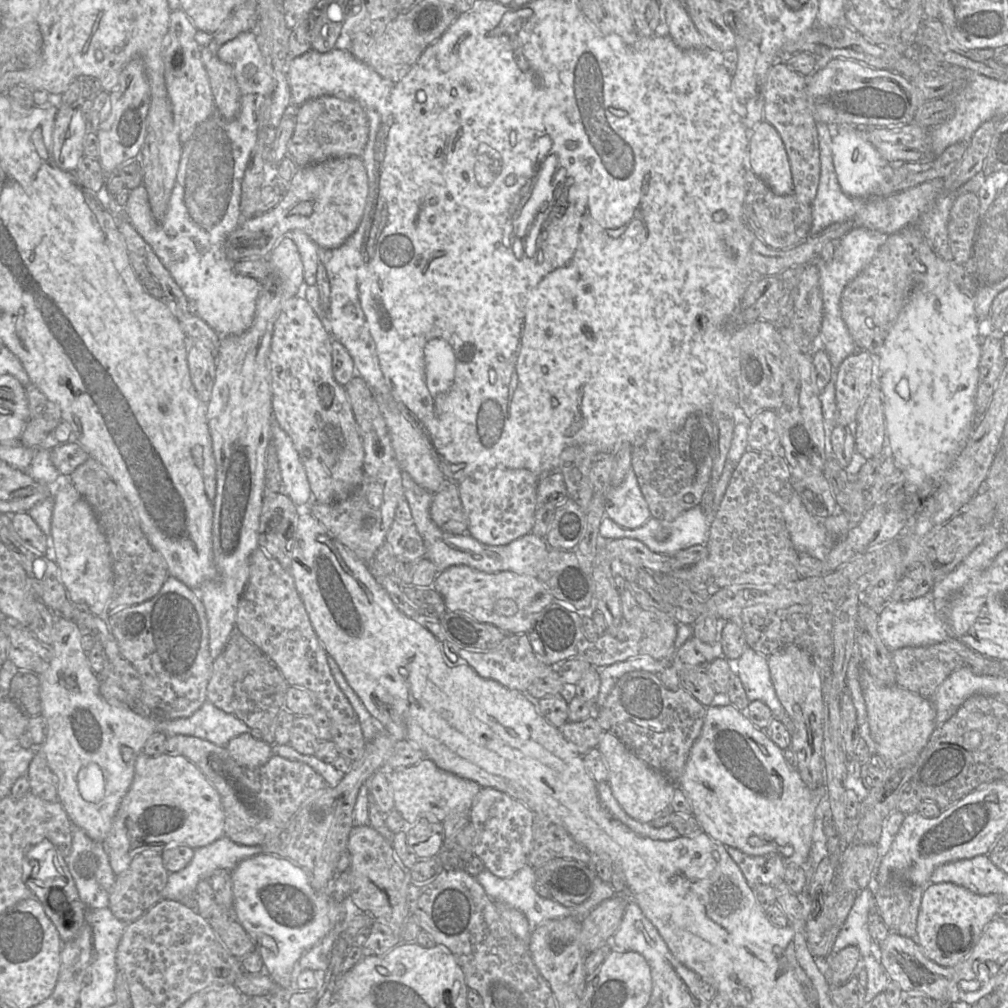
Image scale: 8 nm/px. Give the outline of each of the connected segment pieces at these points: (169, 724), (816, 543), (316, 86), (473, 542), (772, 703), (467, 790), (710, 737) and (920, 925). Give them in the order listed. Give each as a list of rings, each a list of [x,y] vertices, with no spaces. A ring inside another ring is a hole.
[[[208,700],[189,717],[156,718],[156,724],[158,732],[163,732],[167,736],[194,736],[225,748],[232,738],[243,733],[248,733],[255,739],[263,740],[259,730],[250,728],[236,716],[224,712]]]
[[[795,492],[784,504],[782,514],[795,550],[823,559],[834,543],[821,521],[807,511]]]
[[[337,48],[326,53],[309,50],[299,57],[291,58],[286,69],[286,76],[290,88],[290,104],[294,101],[296,107],[323,95],[352,99],[363,107],[368,117],[369,134],[361,158],[370,178],[377,183],[378,174],[374,173],[374,168],[377,168],[377,161],[373,157],[373,141],[395,83],[383,78],[370,66],[357,60],[348,49]]]
[[[402,472],[402,484],[404,498],[411,509],[413,523],[424,541],[425,556],[434,564],[438,574],[454,565],[467,565],[485,573],[512,571],[517,574],[538,576],[541,561],[548,553],[548,545],[544,538],[530,532],[508,544],[491,546],[479,542],[468,533],[456,535],[445,532],[434,523],[430,516],[434,494],[419,486],[406,472]]]
[[[746,646],[741,656],[734,662],[734,669],[749,702],[762,701],[770,708],[773,717],[778,717],[785,710],[776,695],[767,657]]]
[[[428,758],[412,766],[387,770],[387,774],[394,808],[403,816],[407,826],[414,824],[422,813],[432,813],[438,821],[443,822],[453,813],[469,812],[474,797],[481,789],[477,782],[442,770]]]
[[[717,695],[719,701],[706,707],[706,714],[699,737],[691,747],[684,772],[678,782],[678,788],[682,788],[691,807],[692,814],[698,821],[703,832],[708,834],[712,839],[720,842],[724,846],[730,846],[739,849],[750,856],[763,856],[767,854],[776,854],[780,856],[785,866],[795,864],[803,866],[808,858],[812,846],[812,833],[815,822],[815,810],[818,804],[825,799],[825,764],[824,764],[824,785],[815,790],[811,790],[802,780],[797,769],[791,768],[785,761],[783,750],[777,746],[766,734],[765,730],[759,729],[753,725],[745,712],[738,710],[730,704],[727,695]]]
[[[952,882],[925,887],[917,918],[917,944],[938,965],[955,966],[971,953],[985,926],[997,916],[1003,899],[997,894],[979,895]]]

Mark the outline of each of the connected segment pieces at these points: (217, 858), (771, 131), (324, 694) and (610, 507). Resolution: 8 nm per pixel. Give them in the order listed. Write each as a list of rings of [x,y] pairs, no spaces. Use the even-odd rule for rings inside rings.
[[[224,835],[207,846],[195,849],[193,859],[184,869],[169,874],[167,884],[162,891],[162,899],[180,902],[185,897],[195,894],[198,883],[204,879],[209,880],[217,870],[232,872],[242,860],[260,853],[263,853],[260,846],[239,845]]]
[[[762,120],[749,134],[747,168],[778,195],[793,192],[790,162],[776,129]]]
[[[260,547],[250,557],[249,578],[239,598],[235,629],[258,647],[279,669],[289,686],[306,689],[316,698],[318,706],[327,713],[331,721],[331,740],[336,745],[339,755],[352,762],[358,759],[365,746],[358,717],[331,674],[327,662],[328,655],[311,625],[290,570],[284,569]]]
[[[631,468],[618,486],[609,487],[605,496],[605,516],[623,528],[636,529],[651,516]]]

